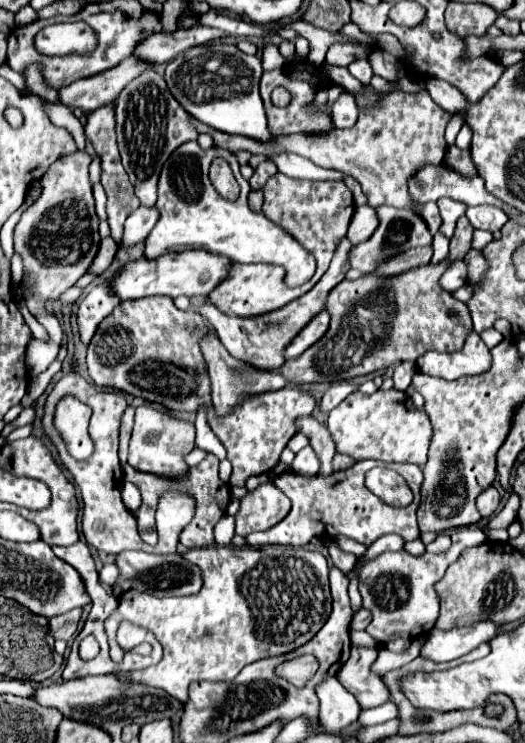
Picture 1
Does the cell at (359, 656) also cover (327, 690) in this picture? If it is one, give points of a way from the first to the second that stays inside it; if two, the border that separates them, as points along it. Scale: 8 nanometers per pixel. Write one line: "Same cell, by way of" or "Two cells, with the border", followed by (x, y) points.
Two cells, with the border (337, 675), (340, 683), (356, 697), (363, 710)

